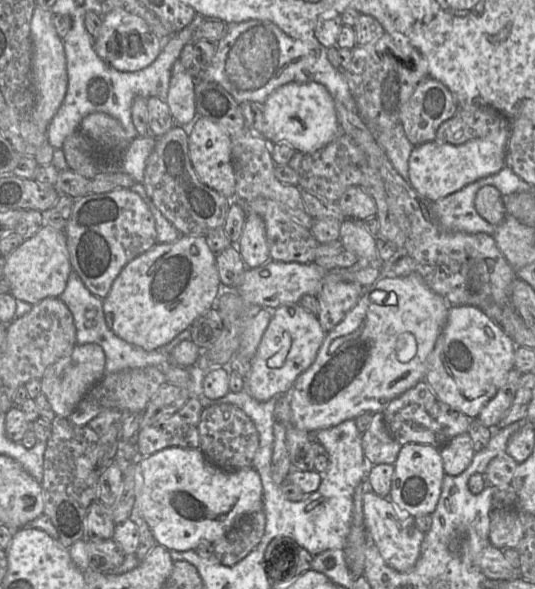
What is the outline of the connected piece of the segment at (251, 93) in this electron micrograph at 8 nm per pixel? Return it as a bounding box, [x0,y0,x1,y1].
[196,19,357,111]

